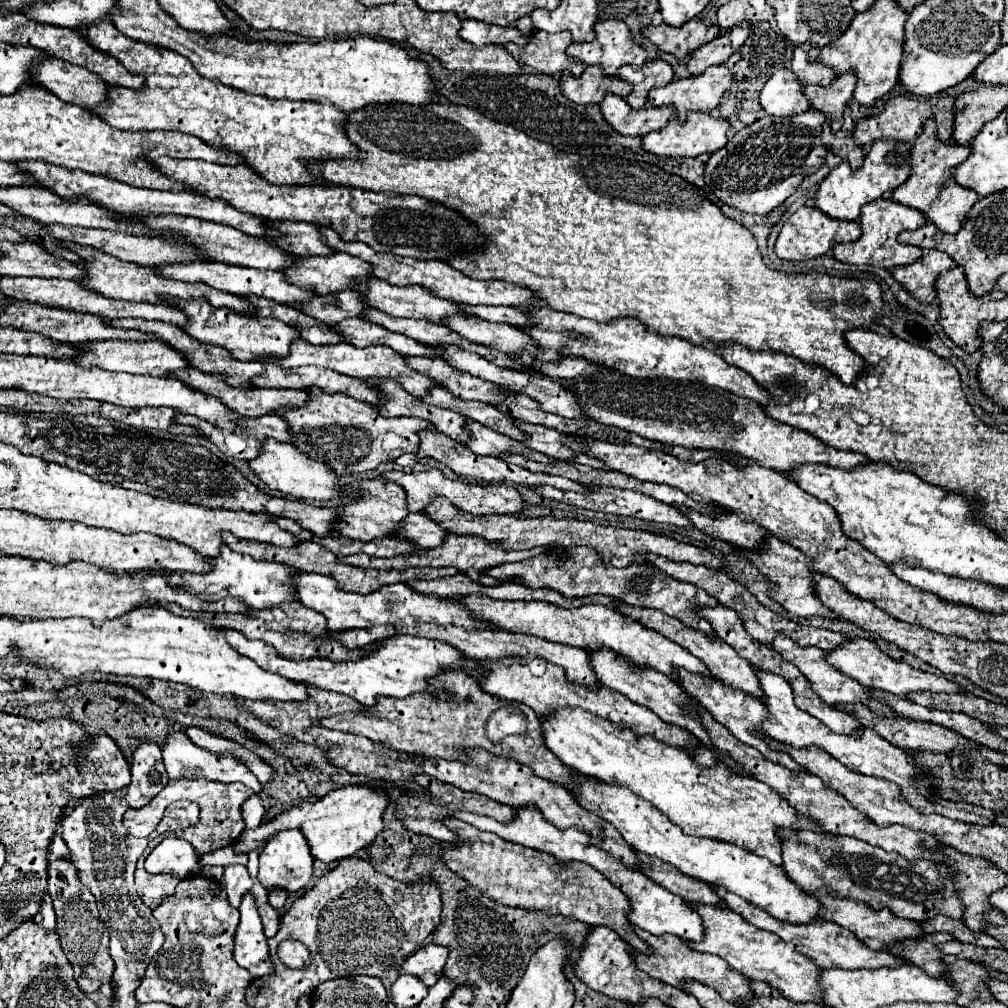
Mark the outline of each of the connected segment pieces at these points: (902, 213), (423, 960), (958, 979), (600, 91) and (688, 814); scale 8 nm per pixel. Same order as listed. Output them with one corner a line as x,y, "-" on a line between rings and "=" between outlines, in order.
880,198
868,206
864,206
862,214
860,214
860,226
862,226
862,236
856,242
848,242
848,244
840,244
832,248
832,254
838,262
844,264
870,264
870,266
878,266
878,268
894,268
894,266
908,266
912,262
916,262
916,258
922,256
922,250
916,246
900,246
896,242
898,234
902,230
916,230
920,226
926,224
926,218
908,208
908,206
900,206
898,202
892,202
890,198
=
426,944
420,950
416,950
416,954
410,954
410,958
404,960
398,972
416,976
430,988
440,978
440,970
444,968
446,958
448,958
448,950
444,950
444,946
=
944,956
942,960
950,966
950,970
942,978
948,978
958,986
958,998
954,1000
956,1004
968,1004
970,1000
980,1002
992,1000
992,994
986,990
986,978
988,978
986,966
972,964
968,960
960,960
954,956
=
586,66
578,78
560,76
560,92
576,104
600,104
608,92
626,98
630,90
628,82
620,82
620,78
604,78
600,66
=
558,708
552,714
548,714
546,718
540,718
540,730
544,736
546,748
552,754
556,754
566,766
576,768
582,774
592,774
596,778
604,778
604,782
608,782
608,784
630,788
632,792
640,794
644,800
652,802
652,806
656,806
660,812
668,814
668,818
672,818
672,822
676,822
684,830
684,834
702,836
702,838
720,838
724,842
732,842
744,850
750,850
758,856
764,856
772,864
780,866
782,864
782,844
776,834
776,828
822,832
820,826
816,826
810,818
796,816
792,806
788,806
788,802
784,802
778,794
772,794
772,790
768,790
768,786
764,786
762,782
752,782
750,778
736,778
736,774
728,774
728,770
724,770
724,766
720,766
720,770
712,770
712,774
708,774
706,770
700,770
698,766
694,766
692,758
684,750
672,748
666,742
652,738
648,734
638,736
630,728
616,726
614,722
600,718
588,710

